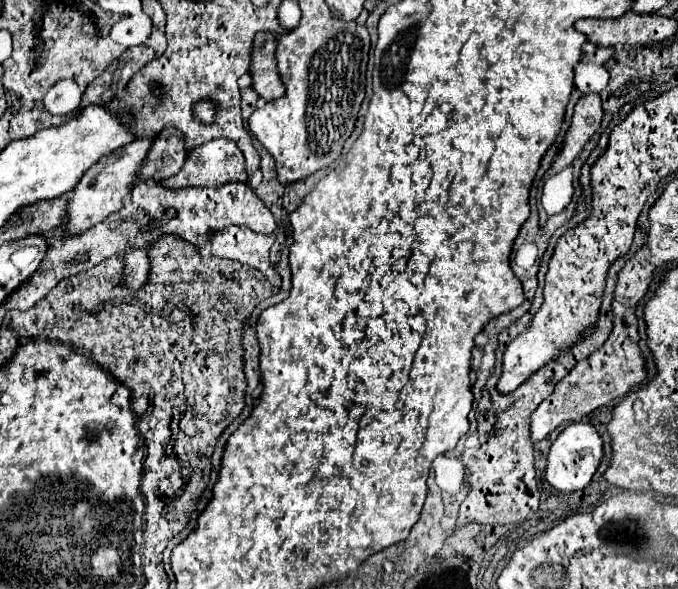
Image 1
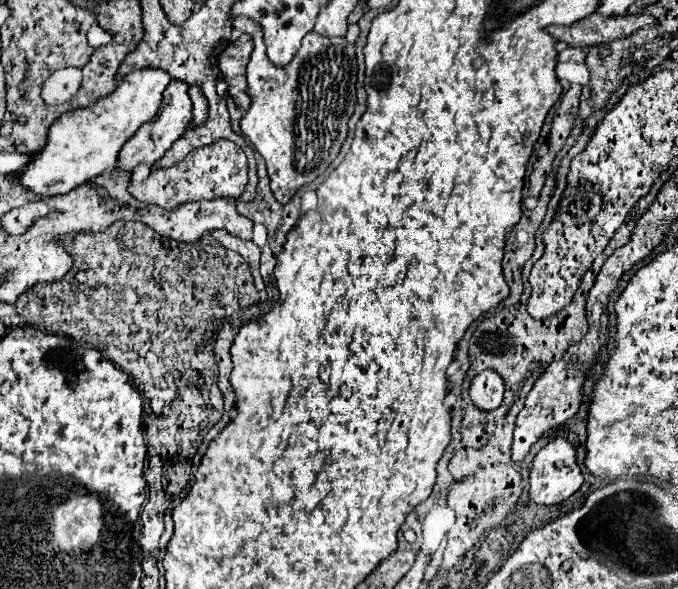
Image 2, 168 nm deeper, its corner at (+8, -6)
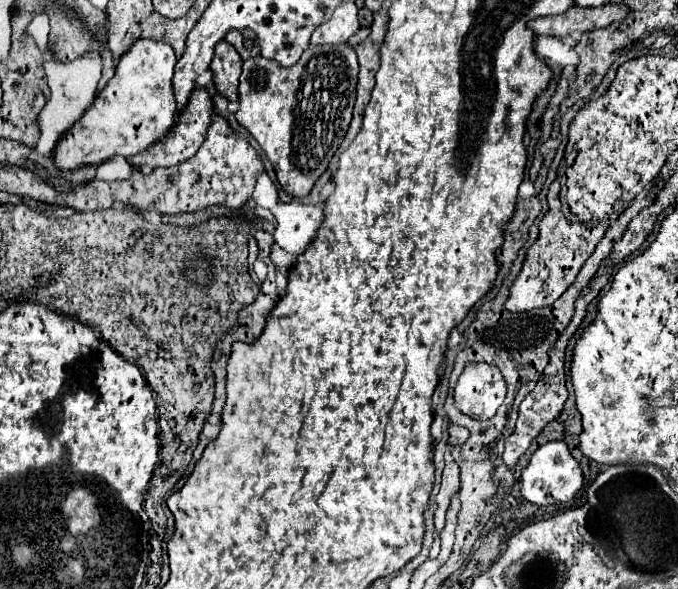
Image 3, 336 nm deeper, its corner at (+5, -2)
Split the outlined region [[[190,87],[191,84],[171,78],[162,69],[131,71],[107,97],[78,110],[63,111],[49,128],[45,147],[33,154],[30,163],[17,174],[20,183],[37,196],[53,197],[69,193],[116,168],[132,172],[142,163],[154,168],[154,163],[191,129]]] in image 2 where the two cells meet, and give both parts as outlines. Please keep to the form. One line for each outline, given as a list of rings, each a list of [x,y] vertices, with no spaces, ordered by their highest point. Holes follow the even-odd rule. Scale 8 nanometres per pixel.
[[[147,67],[135,69],[118,81],[116,89],[107,97],[101,97],[90,106],[83,107],[63,114],[49,128],[46,145],[40,152],[33,154],[30,163],[21,170],[17,177],[24,188],[37,196],[53,197],[69,193],[75,187],[84,185],[95,177],[102,177],[117,168],[119,153],[123,145],[135,136],[140,126],[151,121],[159,112],[163,101],[163,93],[170,84],[171,76],[162,69]]]
[[[171,78],[170,84],[164,90],[159,112],[151,121],[140,126],[135,136],[123,145],[123,149],[119,153],[117,168],[132,172],[134,167],[142,163],[154,168],[154,163],[160,160],[168,152],[168,149],[171,149],[172,145],[179,141],[180,137],[183,137],[185,132],[190,131],[193,119],[193,102],[188,94],[190,87],[191,84],[185,84],[185,81]]]

